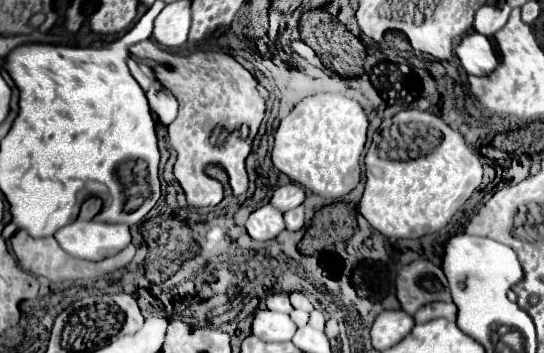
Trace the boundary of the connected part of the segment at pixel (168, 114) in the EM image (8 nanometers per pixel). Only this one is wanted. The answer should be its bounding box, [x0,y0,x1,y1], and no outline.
[147,81,177,127]

